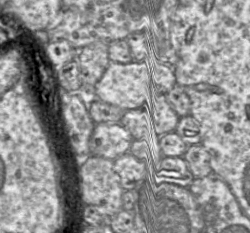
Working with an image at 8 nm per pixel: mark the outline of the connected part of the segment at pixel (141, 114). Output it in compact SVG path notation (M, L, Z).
M142 107L127 110L120 123L131 133L133 139L142 140L147 143L150 149L150 155L154 159L155 173L156 165L164 156L159 143L160 136L155 131L155 125L150 113Z

